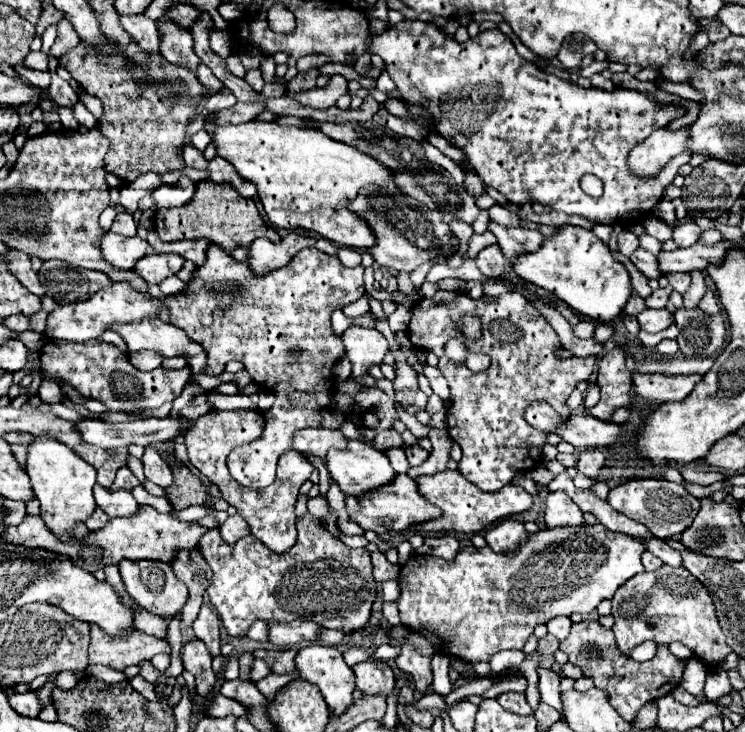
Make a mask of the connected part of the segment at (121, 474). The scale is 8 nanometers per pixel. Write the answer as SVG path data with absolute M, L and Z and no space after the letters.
M124 466L124 468L118 470L116 480L114 480L114 484L110 486L110 490L120 490L120 488L128 488L128 490L132 490L132 488L138 486L138 484L140 484L140 480L128 470L128 466Z

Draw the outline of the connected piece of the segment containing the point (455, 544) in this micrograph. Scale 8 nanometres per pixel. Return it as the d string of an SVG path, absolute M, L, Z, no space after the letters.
M444 534L444 536L426 536L426 542L422 548L418 548L418 554L430 554L430 556L438 556L444 560L452 560L458 554L460 542L456 536L452 534Z

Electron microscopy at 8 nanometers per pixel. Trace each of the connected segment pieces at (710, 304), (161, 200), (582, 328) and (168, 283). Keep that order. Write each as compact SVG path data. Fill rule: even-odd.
M712 286L706 288L706 294L704 294L704 298L700 300L698 306L700 306L704 312L708 312L708 314L716 314L716 312L722 310L722 308L720 308L720 302L718 302L718 298L716 298L716 290L714 290Z
M182 176L178 180L178 184L174 186L160 186L152 192L154 200L156 200L156 206L158 208L172 208L172 206L182 206L182 204L188 204L194 196L194 190L196 190L196 184Z
M582 320L578 326L574 326L574 334L576 334L576 338L590 339L594 336L594 328L596 328L596 324L592 320Z
M172 276L170 280L164 280L164 284L160 284L160 290L170 296L170 294L178 294L186 288L186 282L182 282L178 276Z

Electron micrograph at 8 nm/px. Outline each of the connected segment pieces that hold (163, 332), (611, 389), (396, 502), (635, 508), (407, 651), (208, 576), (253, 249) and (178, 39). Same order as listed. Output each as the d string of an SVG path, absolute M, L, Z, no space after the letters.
M146 318L142 322L112 324L110 330L122 336L130 352L158 350L164 354L164 358L184 356L194 374L204 374L204 348L200 348L200 344L192 344L192 340L188 340L184 332L180 332L180 328L172 324L166 324L158 318Z
M620 348L606 352L598 360L596 384L600 386L602 398L588 412L600 420L610 420L614 410L632 402L632 376L626 368L626 354Z
M396 474L396 478L380 488L374 488L362 496L358 496L360 510L350 514L350 520L362 526L364 530L374 530L376 534L392 532L392 530L406 530L410 524L420 520L430 520L432 516L440 516L440 508L432 508L420 492L416 492L416 482L406 474Z
M638 478L638 480L630 480L618 486L610 490L608 502L620 514L644 524L656 538L662 538L662 540L682 534L692 524L692 520L696 518L700 510L700 500L688 494L684 486L676 482L668 482L668 480L656 480L656 478Z
M412 632L406 640L398 642L388 638L392 646L402 646L402 654L396 658L400 670L408 672L416 684L416 692L426 694L428 686L432 684L432 666L430 660L434 656L434 646L422 634Z
M198 548L194 550L178 550L174 560L170 562L176 578L180 578L188 590L190 590L190 598L188 604L184 606L180 618L184 624L192 624L200 612L202 600L204 600L204 592L212 582L212 570L206 564L202 552Z
M290 232L282 238L280 244L272 244L270 240L254 240L252 246L248 246L248 264L256 276L264 276L272 270L282 268L288 264L302 248L314 246L314 238Z
M168 16L158 18L156 26L160 34L160 54L176 66L196 70L200 64L200 58L194 52L194 38L190 34L190 28L178 26Z

